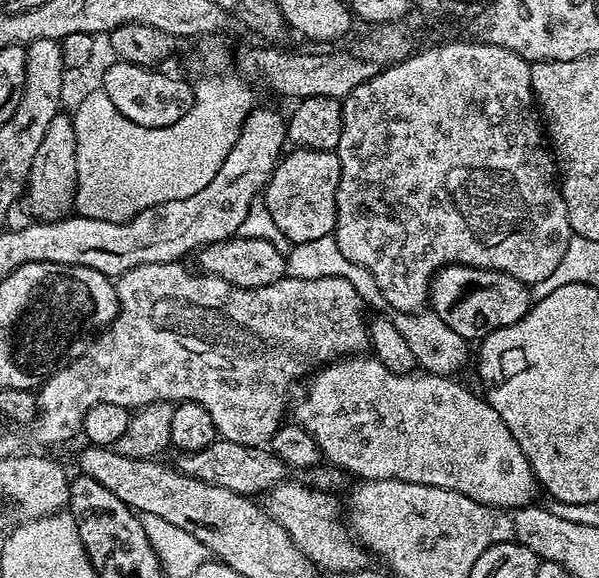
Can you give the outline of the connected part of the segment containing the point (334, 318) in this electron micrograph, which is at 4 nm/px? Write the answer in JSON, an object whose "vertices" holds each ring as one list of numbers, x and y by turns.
{"vertices":[[150,263,149,265,137,265,129,269,125,274,118,276,115,283,115,292,119,298,119,314,111,322,107,340,103,347,95,347,88,355,72,358,66,365,52,370,43,380,37,391,37,418,33,424,35,439,39,443,63,443,66,439,78,436,83,430,83,418,93,405,108,403,109,405,121,405,128,409,138,409,150,403,174,403,196,402,202,409,209,411,212,423,215,426,218,438,237,442,238,445,262,447,270,444,271,438,277,433,277,429,284,422,283,410,287,407,287,390,294,379,299,379,303,374,314,372,317,365,334,363,336,359,355,357,366,352,369,347,367,338,368,320,363,319,365,304,353,284,341,276,321,277,319,280,299,280,284,277,273,285,264,287,238,287,229,281,221,281,221,277,200,273,198,270,190,271,178,263]]}

